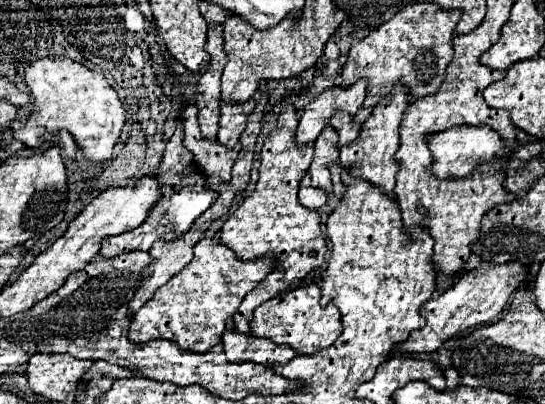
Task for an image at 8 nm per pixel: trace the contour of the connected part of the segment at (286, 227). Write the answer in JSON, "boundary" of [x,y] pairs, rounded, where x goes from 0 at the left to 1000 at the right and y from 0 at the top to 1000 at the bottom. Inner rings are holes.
{"boundary":[[[527,257],[516,267],[512,297],[505,322],[490,337],[483,371],[479,371],[479,416],[475,416],[475,450],[468,475],[446,495],[446,505],[431,520],[431,530],[413,550],[402,574],[402,589],[413,609],[420,609],[439,644],[464,644],[486,629],[505,629],[512,653],[505,678],[494,678],[453,738],[442,748],[435,777],[428,782],[431,817],[453,827],[457,797],[464,787],[464,767],[512,723],[545,708],[563,678],[582,668],[600,624],[600,594],[589,569],[589,535],[578,520],[567,520],[549,505],[545,470],[552,441],[563,431],[567,406],[574,396],[574,356],[545,356],[541,322],[545,322],[549,282],[541,262]]]}

